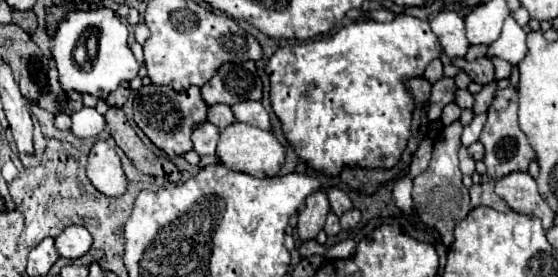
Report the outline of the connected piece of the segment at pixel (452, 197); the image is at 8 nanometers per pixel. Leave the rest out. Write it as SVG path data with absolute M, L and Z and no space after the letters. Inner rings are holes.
M460 120L452 122L450 126L444 126L444 130L440 132L440 140L434 142L432 160L430 160L428 168L420 176L414 178L414 190L412 190L414 208L416 208L418 216L422 218L424 224L430 224L440 232L442 242L446 246L450 246L454 242L454 226L472 210L468 188L464 188L462 172L458 168L460 134L462 134Z

